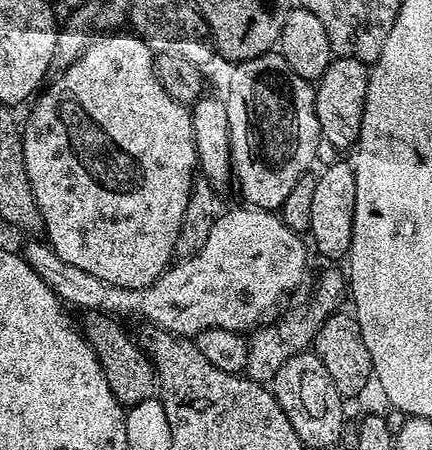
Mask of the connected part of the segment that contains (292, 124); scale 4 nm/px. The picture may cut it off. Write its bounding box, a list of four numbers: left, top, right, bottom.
[225,52,321,211]

